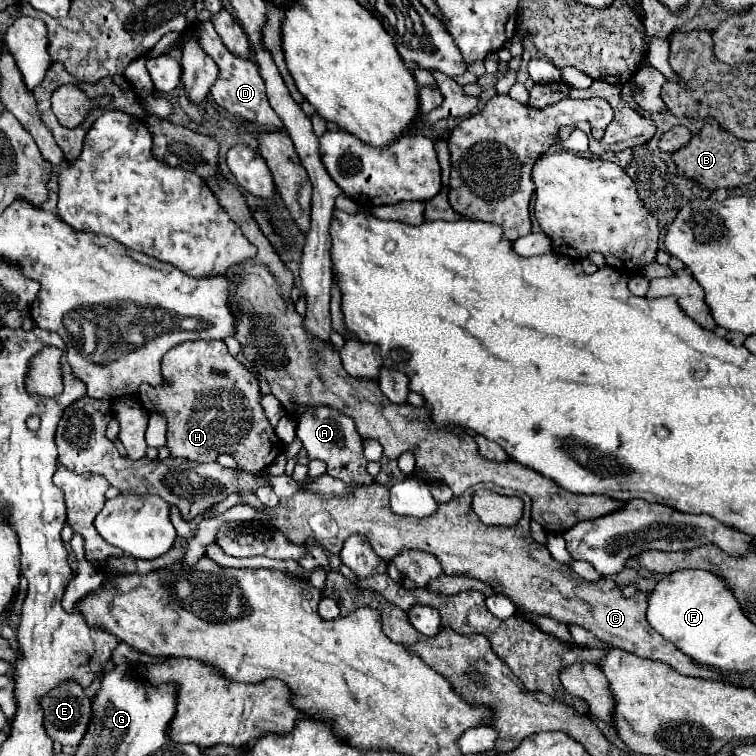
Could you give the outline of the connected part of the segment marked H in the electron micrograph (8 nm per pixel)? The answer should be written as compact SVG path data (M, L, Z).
M182 342L162 358L162 370L170 384L162 388L142 384L138 400L150 412L164 412L172 456L190 462L214 462L220 454L230 454L242 470L258 474L282 454L282 442L260 404L258 376L230 356L224 342Z

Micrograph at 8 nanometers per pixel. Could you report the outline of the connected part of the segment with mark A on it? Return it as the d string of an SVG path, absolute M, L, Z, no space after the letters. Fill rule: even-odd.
M308 406L306 412L298 418L296 434L302 440L308 458L324 460L326 472L334 478L340 478L344 482L360 482L360 484L372 484L374 478L366 472L366 458L362 456L362 440L356 432L352 420L330 406Z

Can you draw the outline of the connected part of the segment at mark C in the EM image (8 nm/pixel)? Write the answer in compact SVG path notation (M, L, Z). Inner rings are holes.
M374 484L368 488L360 486L352 496L342 498L324 498L310 492L298 492L290 500L282 500L272 510L264 508L252 492L242 494L246 496L246 504L272 512L274 518L266 520L264 526L280 528L288 540L296 544L304 544L308 538L314 538L328 552L338 554L348 536L364 534L368 542L376 546L376 554L384 560L392 560L404 548L426 550L440 560L442 570L448 576L468 576L488 582L504 596L508 596L518 608L526 608L542 616L552 616L566 626L582 626L602 642L632 652L640 658L664 662L684 676L724 682L724 678L720 678L712 668L700 666L650 628L646 622L648 592L636 592L632 598L624 598L612 578L602 576L598 582L586 582L566 564L554 560L548 548L538 544L528 530L528 506L532 506L528 496L522 498L524 514L518 524L488 526L472 510L472 492L474 490L470 488L462 496L452 498L446 504L438 504L438 510L432 516L420 520L392 514L388 504L388 488L384 488L384 484Z

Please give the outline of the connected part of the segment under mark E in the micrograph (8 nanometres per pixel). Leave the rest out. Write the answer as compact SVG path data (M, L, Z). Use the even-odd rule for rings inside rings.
M62 684L44 696L44 726L52 740L78 746L92 716L90 694L78 684Z

